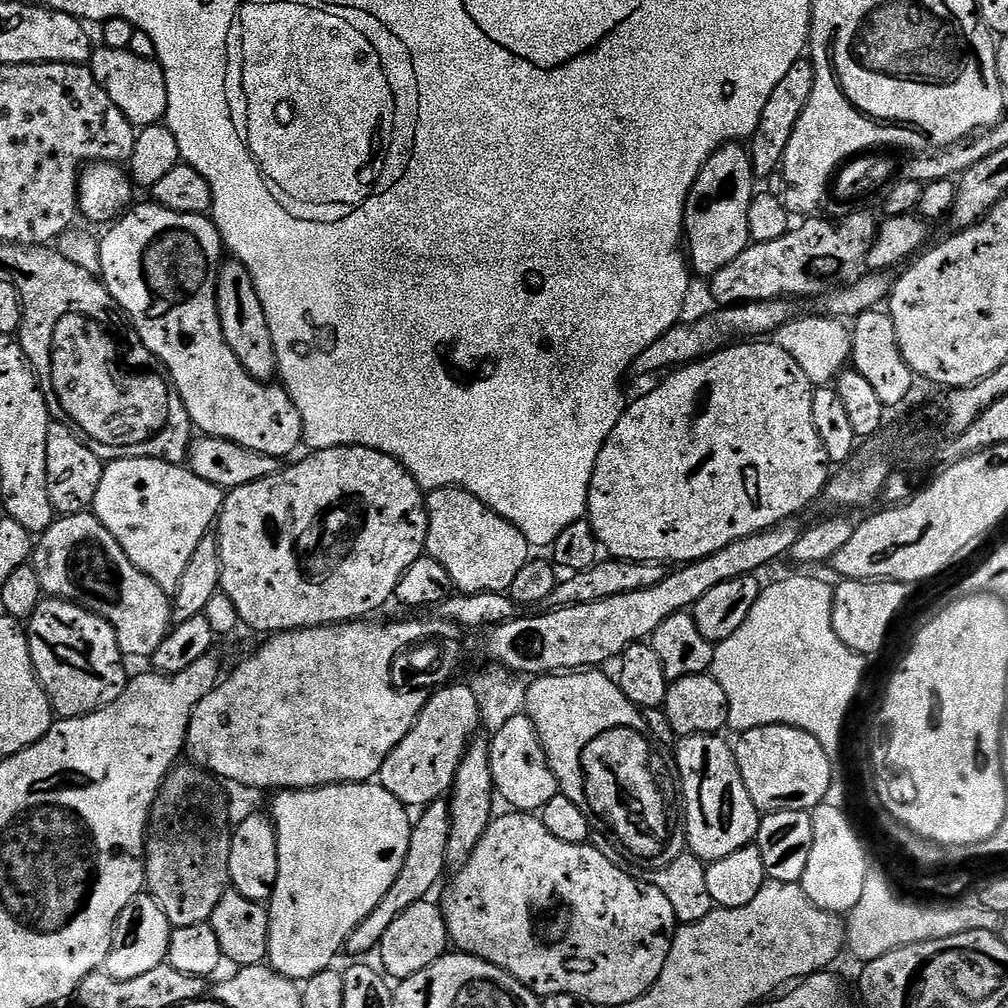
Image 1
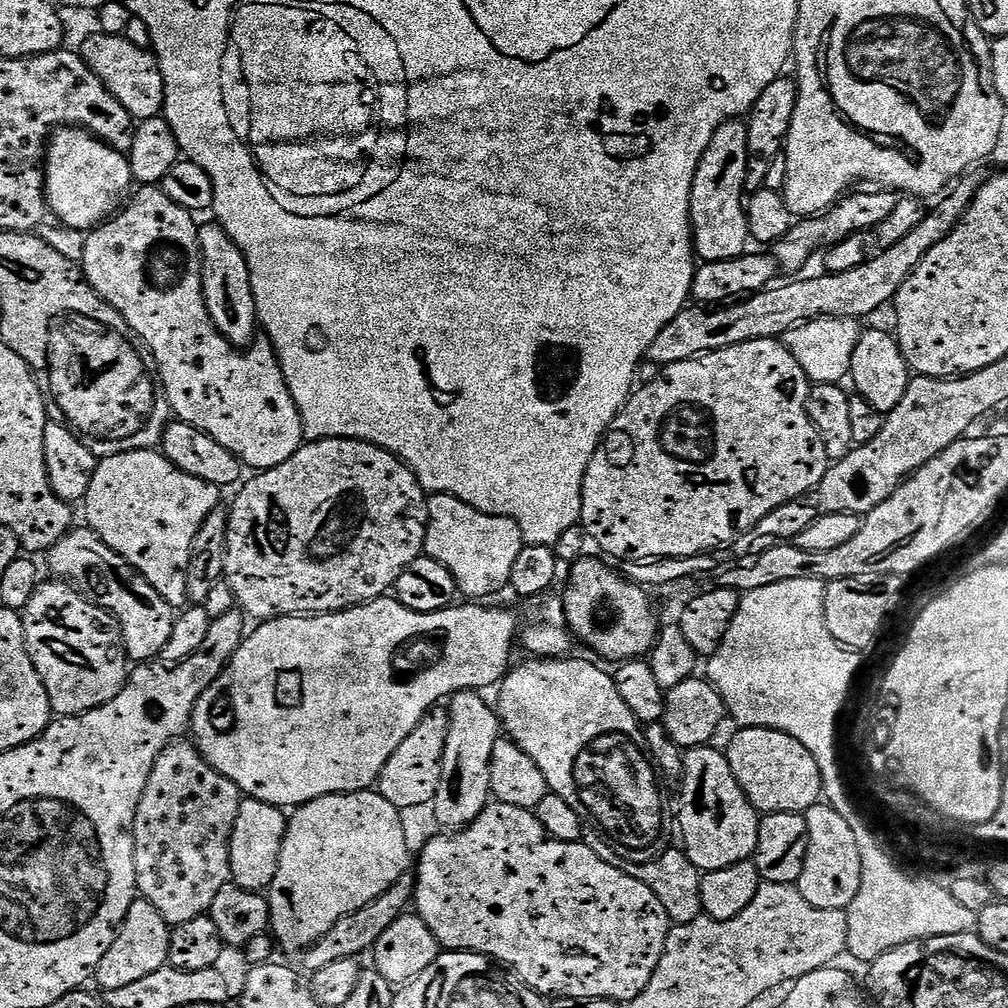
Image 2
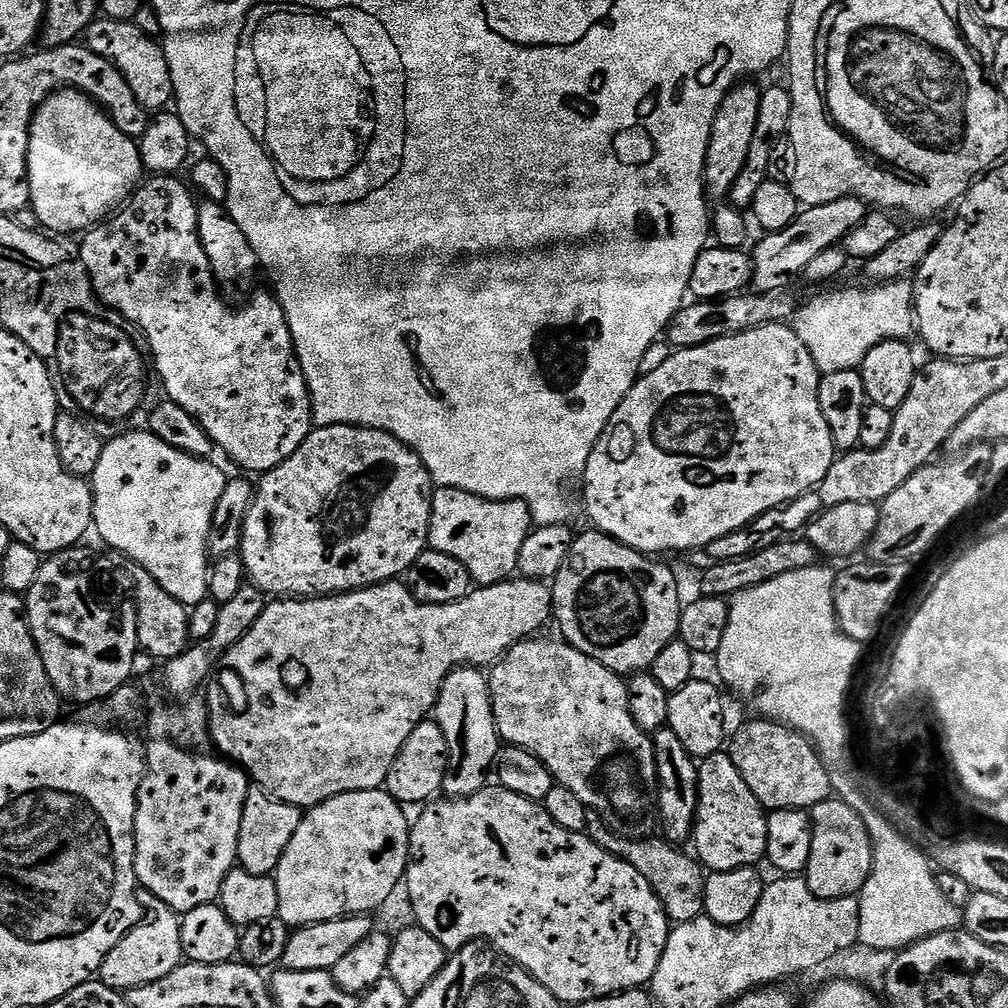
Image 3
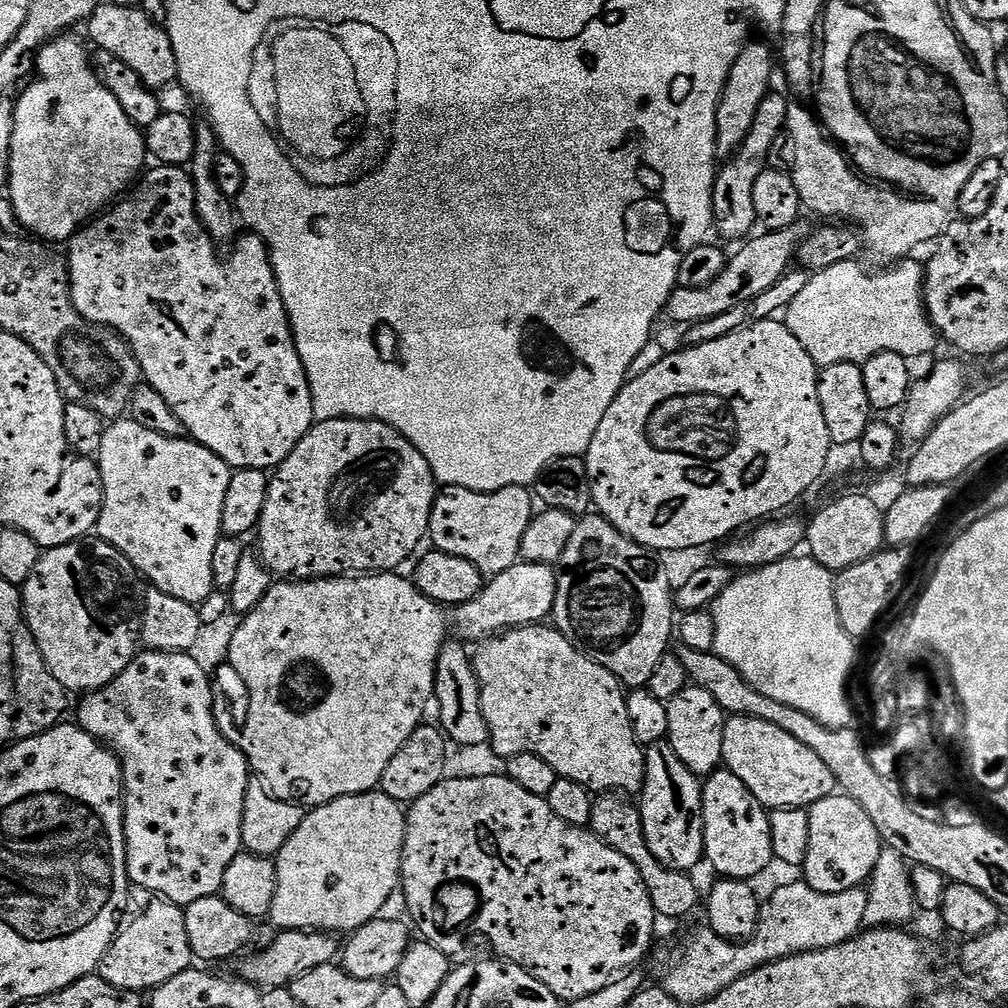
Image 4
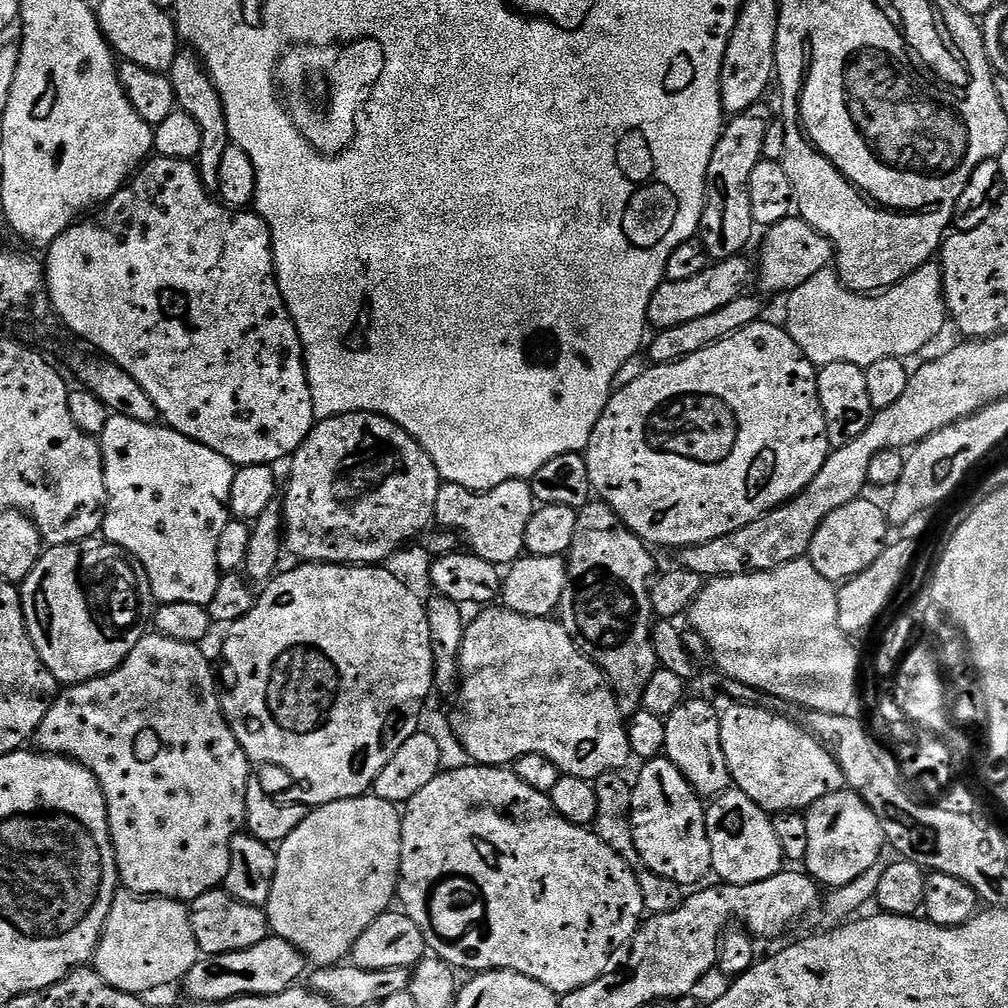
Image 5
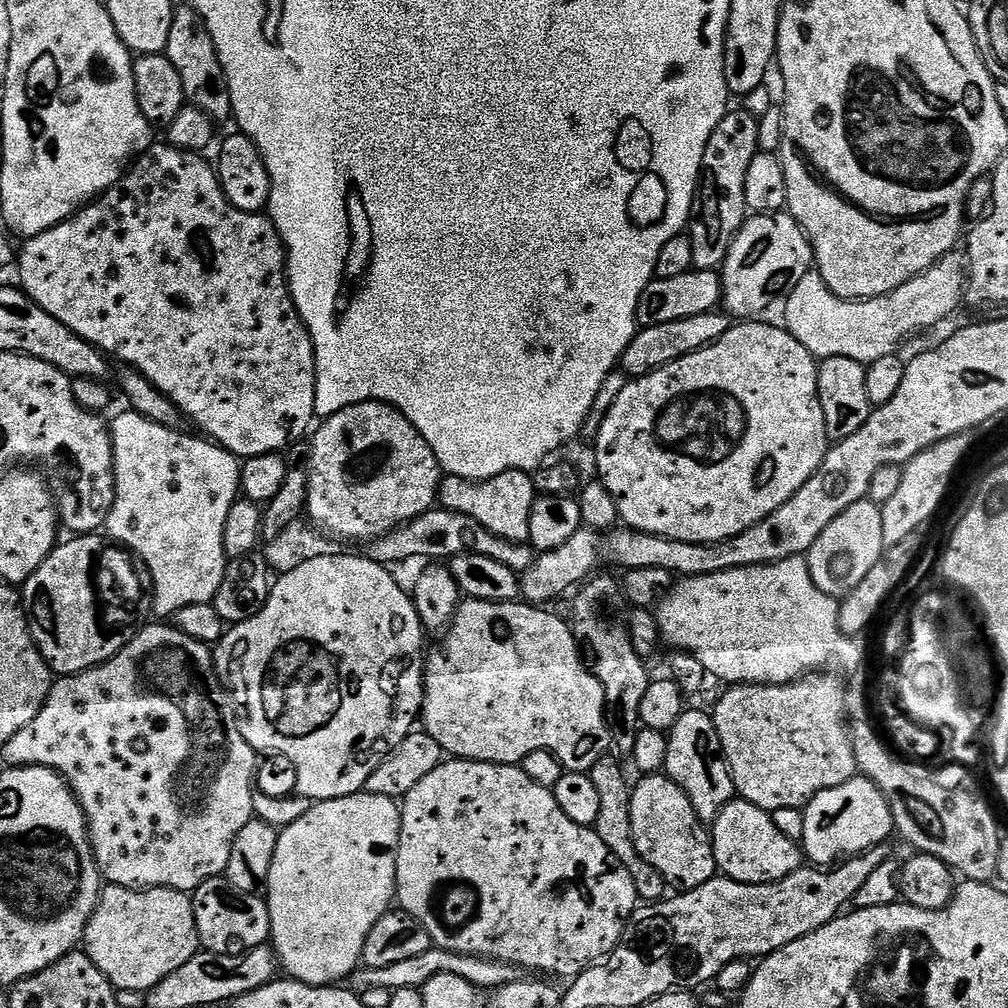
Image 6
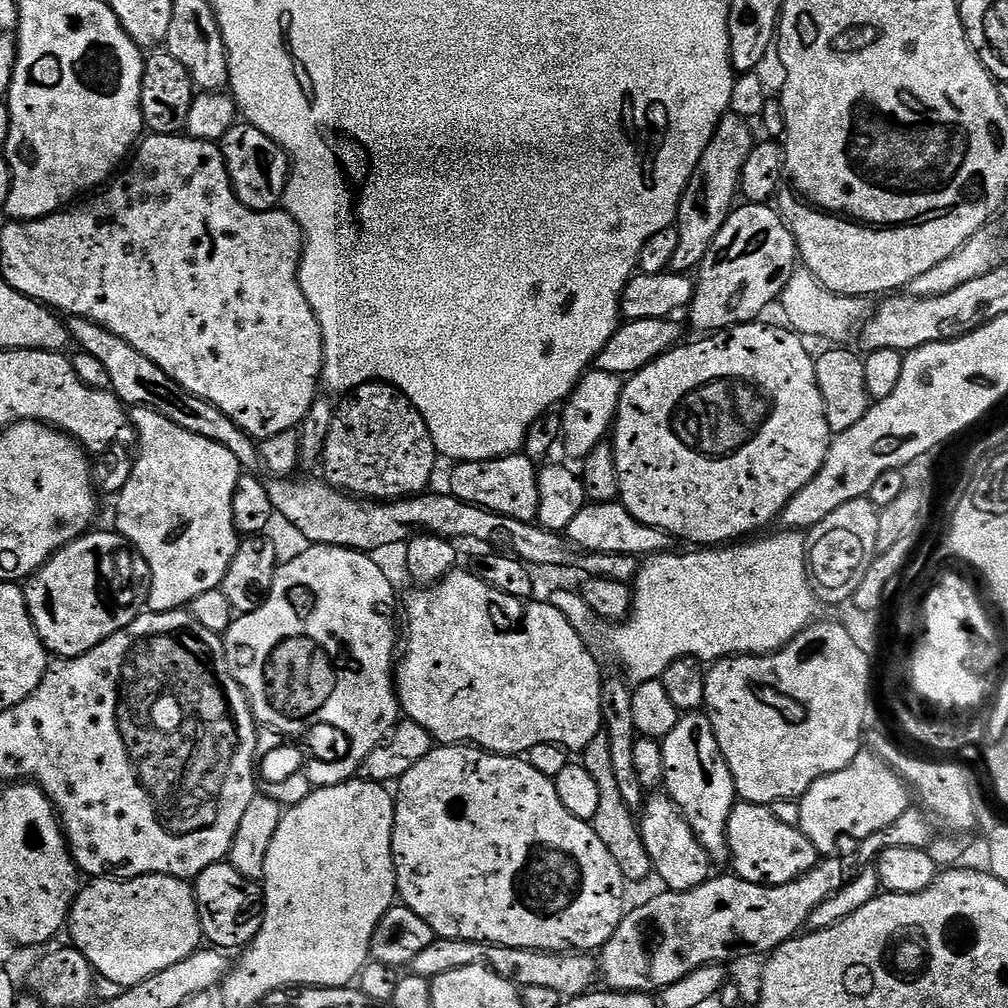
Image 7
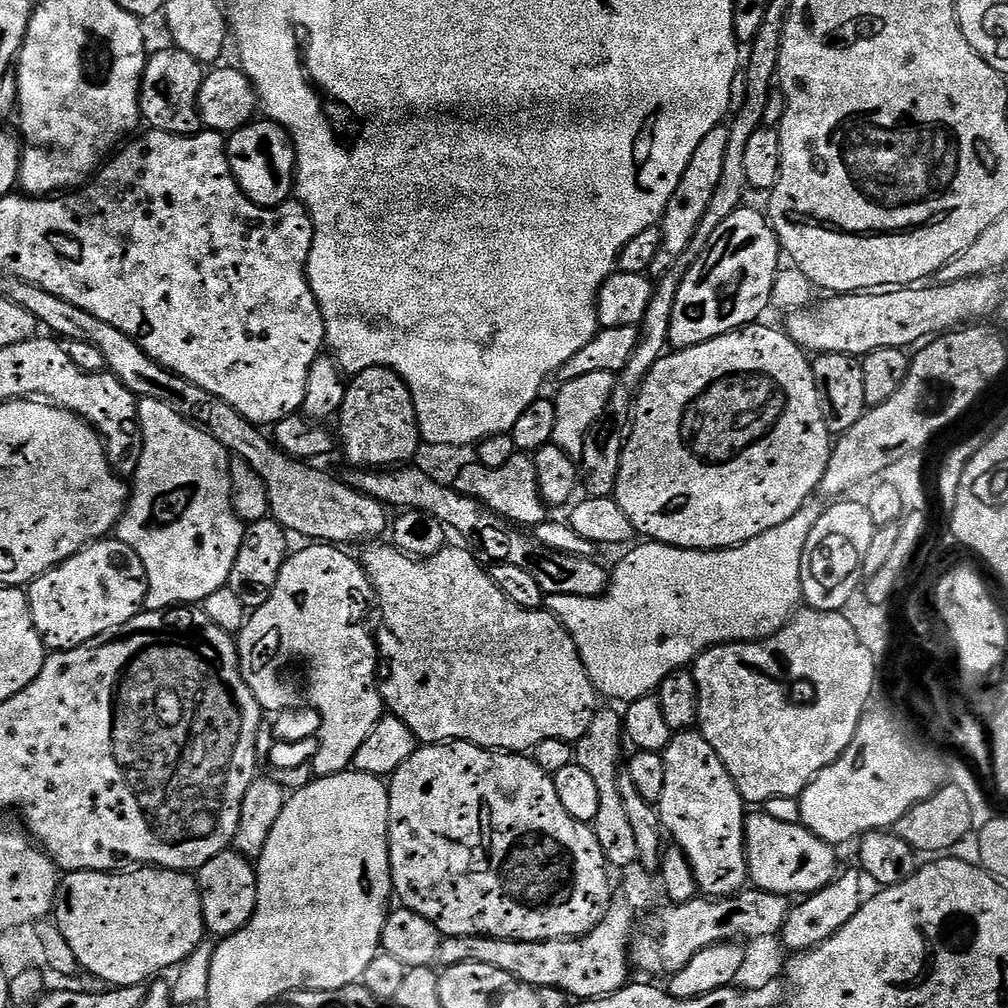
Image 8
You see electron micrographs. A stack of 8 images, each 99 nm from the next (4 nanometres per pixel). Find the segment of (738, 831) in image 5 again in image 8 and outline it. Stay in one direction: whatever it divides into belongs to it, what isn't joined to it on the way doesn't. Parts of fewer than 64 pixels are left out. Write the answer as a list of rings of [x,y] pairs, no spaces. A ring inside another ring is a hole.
[[[763,814],[749,815],[744,822],[744,842],[748,845],[748,874],[751,883],[761,892],[803,898],[830,886],[838,875],[837,849],[815,836],[801,823],[778,822],[778,818]]]

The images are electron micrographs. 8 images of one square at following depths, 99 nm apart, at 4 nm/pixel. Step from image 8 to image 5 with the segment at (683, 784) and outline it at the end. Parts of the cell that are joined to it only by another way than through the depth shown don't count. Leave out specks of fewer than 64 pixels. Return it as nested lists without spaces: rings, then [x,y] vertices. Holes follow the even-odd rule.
[[[685,699],[666,717],[666,746],[663,755],[685,776],[701,798],[715,798],[728,791],[732,775],[726,766],[726,754],[720,737],[720,712],[704,700]]]

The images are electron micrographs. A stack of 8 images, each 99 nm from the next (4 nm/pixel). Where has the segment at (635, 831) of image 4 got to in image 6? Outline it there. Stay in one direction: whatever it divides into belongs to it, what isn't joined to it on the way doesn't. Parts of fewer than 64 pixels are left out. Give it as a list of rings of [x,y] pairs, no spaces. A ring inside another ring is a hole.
[[[615,755],[604,756],[593,766],[590,773],[594,787],[598,789],[599,809],[598,818],[594,825],[594,831],[602,842],[616,855],[618,862],[630,870],[630,878],[634,878],[637,897],[644,902],[659,902],[665,899],[666,885],[662,874],[650,866],[634,846],[634,838],[631,834],[631,796],[633,785],[629,782],[624,768],[614,758]]]

